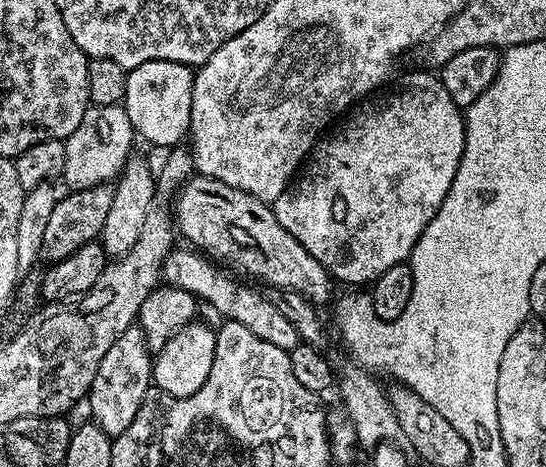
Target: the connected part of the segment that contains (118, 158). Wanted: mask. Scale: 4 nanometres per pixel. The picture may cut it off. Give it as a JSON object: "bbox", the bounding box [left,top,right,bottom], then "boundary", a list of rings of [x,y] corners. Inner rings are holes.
{"bbox":[61,105,136,190],"boundary":[[[88,105],[77,132],[65,139],[65,168],[61,175],[62,181],[67,181],[71,190],[84,190],[102,182],[118,179],[121,169],[133,154],[131,141],[136,141],[136,138],[127,111],[122,105]]]}

